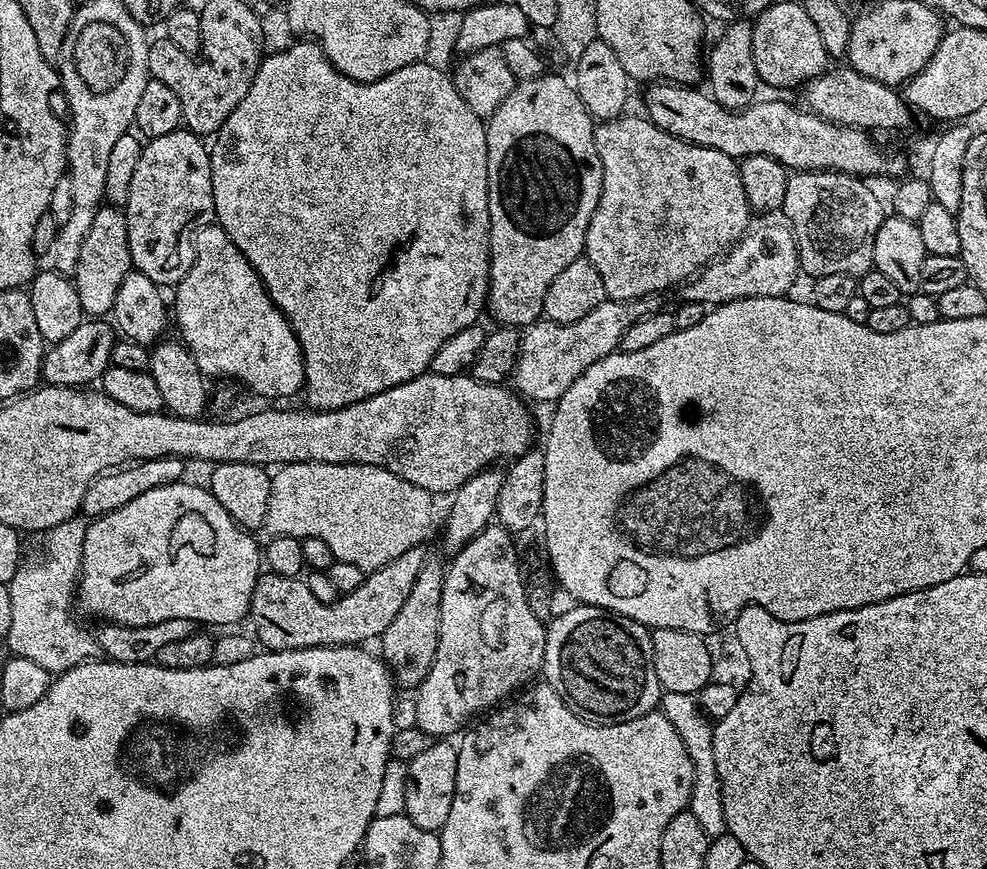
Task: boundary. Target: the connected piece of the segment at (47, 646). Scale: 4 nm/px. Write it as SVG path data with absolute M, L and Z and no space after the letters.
M73 518L49 528L42 536L44 549L40 557L29 564L28 561L21 563L14 578L7 583L10 590L10 630L6 637L9 653L30 658L30 662L50 674L65 672L102 656L95 635L82 628L71 612L88 525L87 519Z

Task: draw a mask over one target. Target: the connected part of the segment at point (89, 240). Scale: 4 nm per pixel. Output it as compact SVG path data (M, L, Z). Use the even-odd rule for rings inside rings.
M101 206L94 214L94 224L90 226L90 234L86 234L86 242L82 242L82 254L78 254L78 266L74 273L78 302L85 317L107 317L118 298L118 286L122 286L122 278L126 278L131 271L128 224L124 220L124 213L116 206Z

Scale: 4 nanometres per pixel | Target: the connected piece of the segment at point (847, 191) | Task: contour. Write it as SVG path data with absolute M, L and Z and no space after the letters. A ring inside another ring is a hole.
M793 171L789 175L782 215L796 235L805 277L850 274L859 278L873 271L874 237L884 221L886 204L868 184L845 172Z

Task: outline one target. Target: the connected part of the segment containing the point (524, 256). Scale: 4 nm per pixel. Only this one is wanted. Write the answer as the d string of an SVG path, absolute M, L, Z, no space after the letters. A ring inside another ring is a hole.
M541 74L541 75L538 75L538 76L536 76L536 77L530 77L530 78L528 78L528 79L521 79L521 80L520 80L520 81L519 81L519 83L517 83L517 85L516 85L516 87L515 87L515 88L513 88L513 89L512 89L512 93L511 93L511 94L509 94L509 96L507 96L507 98L505 98L505 100L504 100L504 101L503 101L503 102L502 102L502 106L498 106L498 110L494 110L494 114L493 114L493 115L492 115L492 116L489 116L489 117L487 117L487 120L486 120L486 127L487 127L487 129L488 129L488 133L487 133L487 134L486 134L486 146L487 146L487 147L488 147L488 209L489 209L489 210L490 210L490 258L491 258L491 259L492 259L492 261L491 261L491 262L489 262L489 263L488 263L488 299L487 299L487 301L486 301L486 308L487 308L487 311L488 311L488 312L489 312L489 313L490 313L490 312L491 312L491 311L492 311L492 316L493 316L493 318L494 318L494 319L496 319L496 321L495 321L495 323L496 323L496 324L497 324L497 325L500 325L500 326L511 326L511 327L513 327L513 328L515 328L515 329L517 329L517 330L520 330L520 329L523 329L523 328L524 328L524 327L525 327L525 326L527 326L527 325L530 325L530 324L535 324L535 323L536 323L536 321L537 321L537 320L539 320L539 319L541 319L541 317L543 317L543 314L544 314L544 303L545 303L545 302L546 302L546 290L550 290L550 282L554 282L554 278L558 278L558 274L562 274L562 270L566 270L566 266L570 266L570 262L574 262L574 261L575 261L575 260L578 260L578 259L581 259L581 257L583 257L583 256L584 256L584 243L585 243L585 242L586 242L586 230L587 230L587 229L588 229L588 227L589 227L589 226L590 226L590 218L591 218L591 217L592 217L592 215L593 215L593 214L594 214L594 210L595 210L595 209L596 209L596 207L597 207L597 206L598 206L598 198L599 198L599 197L600 197L600 195L601 195L601 194L602 194L602 162L601 162L601 161L600 161L600 159L599 159L599 158L598 158L598 150L597 150L597 149L596 149L596 130L595 130L595 127L594 127L594 121L593 121L593 118L592 118L592 115L591 115L591 114L589 114L589 112L588 112L588 111L587 111L587 110L586 110L586 106L585 106L585 105L584 105L584 103L583 103L583 102L582 102L582 98L581 98L581 97L580 97L580 96L579 96L579 94L578 94L578 93L576 93L576 89L575 89L575 87L573 87L573 85L572 85L572 84L571 84L571 83L569 83L569 81L568 81L568 84L567 84L567 82L566 82L566 81L564 81L564 80L563 80L563 78L562 78L562 77L560 77L560 76L548 76L548 75L549 75L549 74Z

